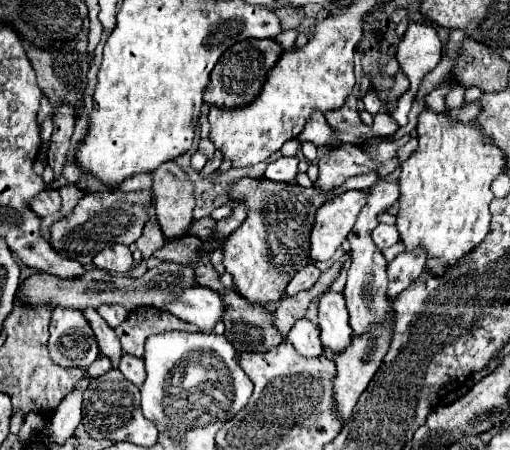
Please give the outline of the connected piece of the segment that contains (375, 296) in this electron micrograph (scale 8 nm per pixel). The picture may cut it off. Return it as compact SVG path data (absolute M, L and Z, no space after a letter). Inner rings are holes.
M377 182L373 188L369 188L369 200L365 208L361 210L351 234L349 234L349 244L351 244L351 266L347 272L347 284L343 290L343 296L347 300L349 316L351 316L351 328L355 334L365 334L369 324L381 322L385 314L389 312L389 298L387 298L387 260L383 258L381 250L371 240L373 228L379 224L379 214L387 212L391 204L395 204L399 198L399 184L393 182Z

